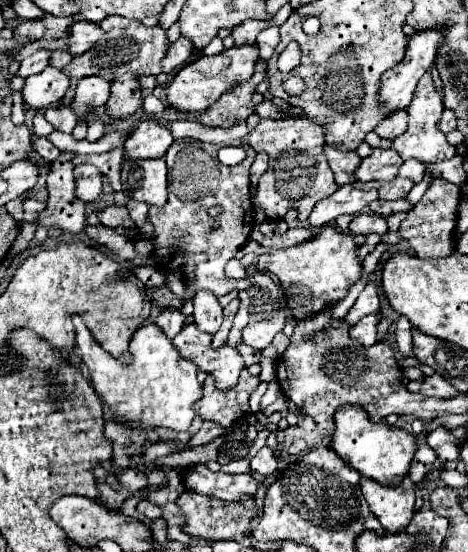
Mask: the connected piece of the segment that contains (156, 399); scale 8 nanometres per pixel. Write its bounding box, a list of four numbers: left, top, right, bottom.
[73,314,203,430]

